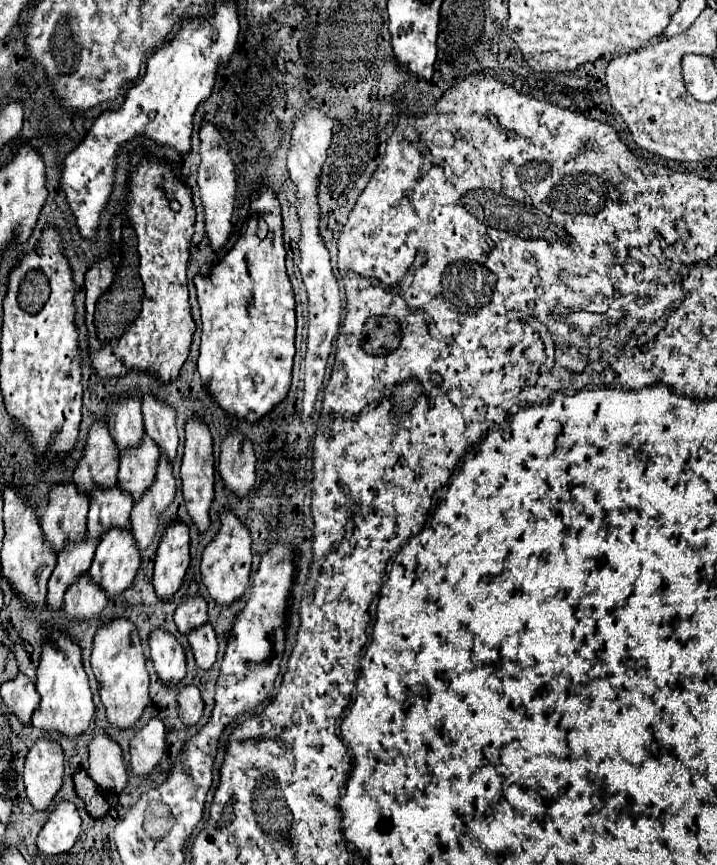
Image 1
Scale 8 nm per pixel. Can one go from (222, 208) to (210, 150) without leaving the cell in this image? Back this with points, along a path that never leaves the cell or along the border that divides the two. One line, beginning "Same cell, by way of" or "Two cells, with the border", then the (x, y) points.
Same cell, by way of (226, 177)

